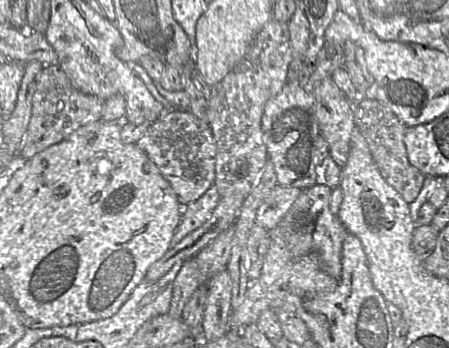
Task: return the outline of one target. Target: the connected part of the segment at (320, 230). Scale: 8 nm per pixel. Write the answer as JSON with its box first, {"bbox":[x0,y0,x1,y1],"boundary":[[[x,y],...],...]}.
{"bbox":[270,182,349,281],"boundary":[[[322,182],[303,190],[278,226],[270,231],[270,234],[281,247],[286,247],[292,259],[298,259],[308,254],[316,255],[321,270],[339,281],[342,272],[343,242],[349,232],[338,214],[333,214],[330,210],[331,193],[332,188]]]}

